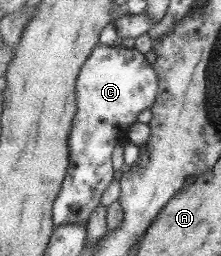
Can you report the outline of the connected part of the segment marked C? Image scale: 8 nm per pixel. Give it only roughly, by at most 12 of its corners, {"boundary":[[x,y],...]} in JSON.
{"boundary":[[97,44],[76,79],[52,224],[83,224],[119,126],[159,93],[151,58]]}

